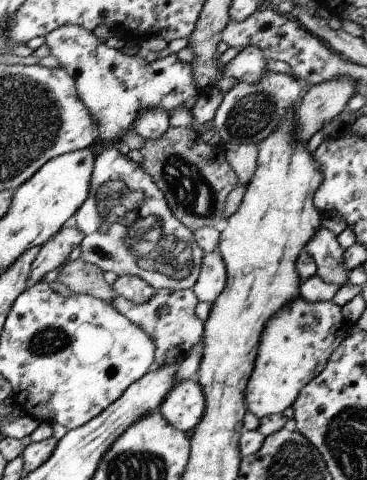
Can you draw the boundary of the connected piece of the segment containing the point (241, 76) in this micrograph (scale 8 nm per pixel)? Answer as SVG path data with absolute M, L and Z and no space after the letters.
M248 46L228 65L225 65L227 76L237 79L238 82L245 82L251 85L261 83L259 79L267 71L267 59L259 47Z

